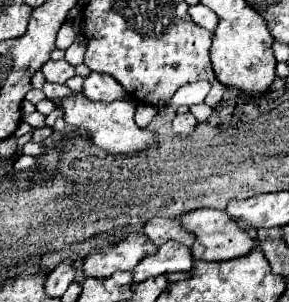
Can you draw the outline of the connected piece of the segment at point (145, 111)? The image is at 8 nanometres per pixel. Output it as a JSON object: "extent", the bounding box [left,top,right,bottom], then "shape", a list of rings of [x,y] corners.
{"extent":[135,103,157,128],"shape":[[[140,103],[135,114],[135,121],[140,128],[145,128],[149,125],[157,110],[150,104]]]}

